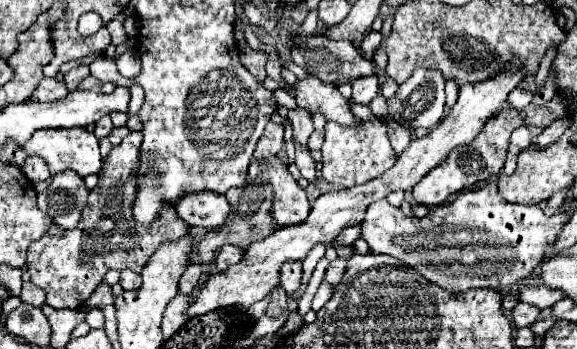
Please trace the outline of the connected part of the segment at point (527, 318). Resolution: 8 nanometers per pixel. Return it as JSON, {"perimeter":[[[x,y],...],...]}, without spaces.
{"perimeter":[[[517,301],[517,305],[511,311],[511,319],[513,319],[513,325],[517,329],[529,327],[531,323],[535,323],[537,315],[539,315],[539,309],[533,307],[533,305],[529,305],[529,303],[523,303],[523,301]]]}

